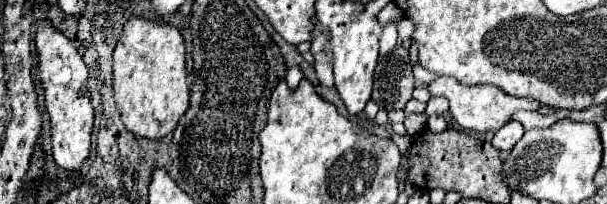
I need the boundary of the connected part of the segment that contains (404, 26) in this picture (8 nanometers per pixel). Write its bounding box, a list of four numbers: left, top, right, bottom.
[398,18,414,42]

